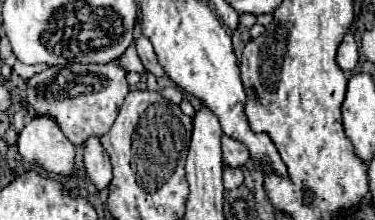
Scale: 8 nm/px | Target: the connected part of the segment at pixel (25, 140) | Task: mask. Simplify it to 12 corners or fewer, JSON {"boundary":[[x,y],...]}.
{"boundary":[[48,115],[18,137],[24,161],[74,175],[76,147]]}

